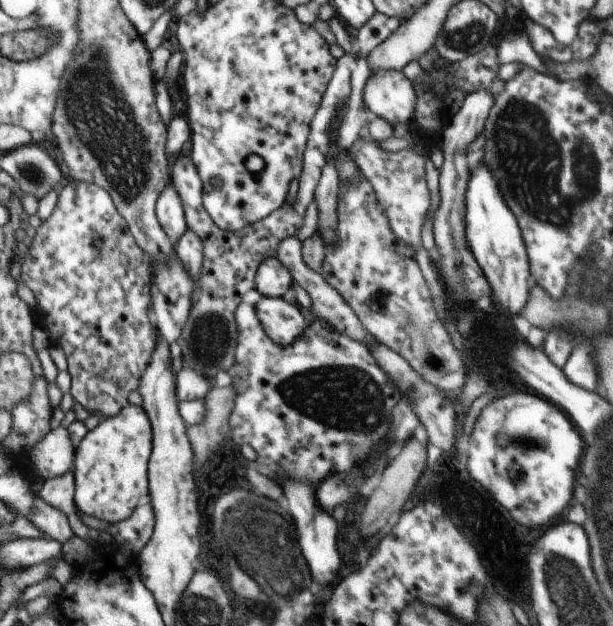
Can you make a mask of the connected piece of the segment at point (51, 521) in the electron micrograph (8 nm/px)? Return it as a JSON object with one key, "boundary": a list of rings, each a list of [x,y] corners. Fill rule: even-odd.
{"boundary":[[[34,493],[35,496],[35,509],[29,516],[29,520],[44,534],[58,540],[64,544],[68,542],[75,532],[70,528],[70,521],[68,516],[47,503],[39,493]]]}

